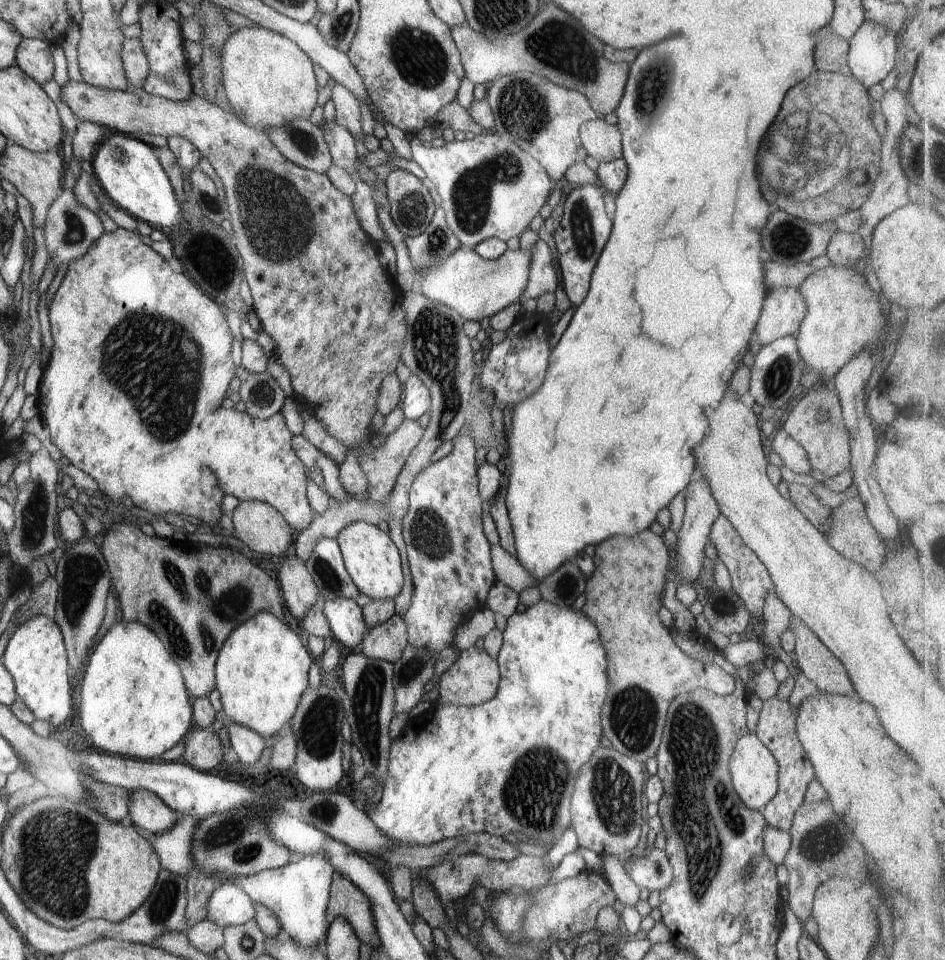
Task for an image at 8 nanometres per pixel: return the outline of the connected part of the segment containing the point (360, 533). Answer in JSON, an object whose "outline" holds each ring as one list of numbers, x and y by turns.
{"outline":[[356,521,343,526,335,540,341,552,345,571,358,592,372,600,393,600,403,584,400,552,391,542,386,531,379,526]]}

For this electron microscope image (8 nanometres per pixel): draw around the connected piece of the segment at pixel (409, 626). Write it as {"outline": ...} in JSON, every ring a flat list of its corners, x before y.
{"outline":[[461,436,454,439,451,452,436,462,429,462,415,474,409,486,407,512,401,518,401,536,413,581,411,604,402,616,407,643,414,648,427,648,429,654,436,656,443,648,452,645,455,629,482,609,487,590,495,581,489,558,490,545,482,532,481,514,485,502,478,492,475,451,472,438]]}

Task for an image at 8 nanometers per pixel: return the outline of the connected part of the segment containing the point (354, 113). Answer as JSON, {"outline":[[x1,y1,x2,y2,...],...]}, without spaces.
{"outline":[[334,82,331,88,331,102,335,108,334,122,343,126,355,138,363,139,364,133,359,124,359,103,351,92,339,82]]}

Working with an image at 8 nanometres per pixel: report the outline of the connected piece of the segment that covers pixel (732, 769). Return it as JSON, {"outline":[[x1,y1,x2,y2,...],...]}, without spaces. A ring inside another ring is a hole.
{"outline":[[748,731,745,736,735,740,727,768,731,786,745,808,761,811,765,804,768,804,771,798,775,797,777,793,777,762,755,734]]}

